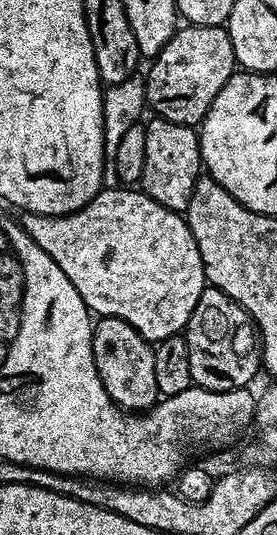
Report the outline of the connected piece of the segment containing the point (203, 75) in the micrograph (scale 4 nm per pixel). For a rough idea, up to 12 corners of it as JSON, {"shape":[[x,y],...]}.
{"shape":[[188,24],[143,77],[147,107],[196,126],[237,71],[227,27]]}

